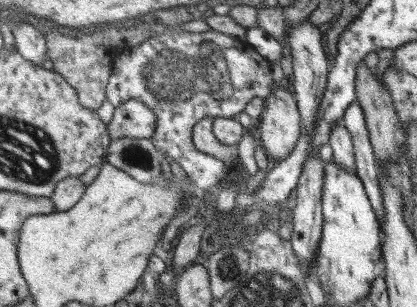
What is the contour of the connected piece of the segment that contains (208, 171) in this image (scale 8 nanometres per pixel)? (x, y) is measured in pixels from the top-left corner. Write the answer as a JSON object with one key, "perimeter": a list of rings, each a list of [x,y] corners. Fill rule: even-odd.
{"perimeter":[[[155,23],[155,33],[161,34],[161,41],[167,41],[167,49],[145,69],[149,89],[141,93],[139,102],[144,102],[159,117],[158,128],[152,139],[161,153],[174,159],[188,177],[193,178],[201,190],[219,185],[227,175],[230,166],[211,154],[203,153],[193,143],[193,130],[198,121],[207,117],[233,118],[255,98],[269,98],[274,89],[272,63],[263,57],[248,39],[233,36],[210,29],[205,32],[185,32],[174,26]],[[173,33],[173,37],[163,35]]]}

